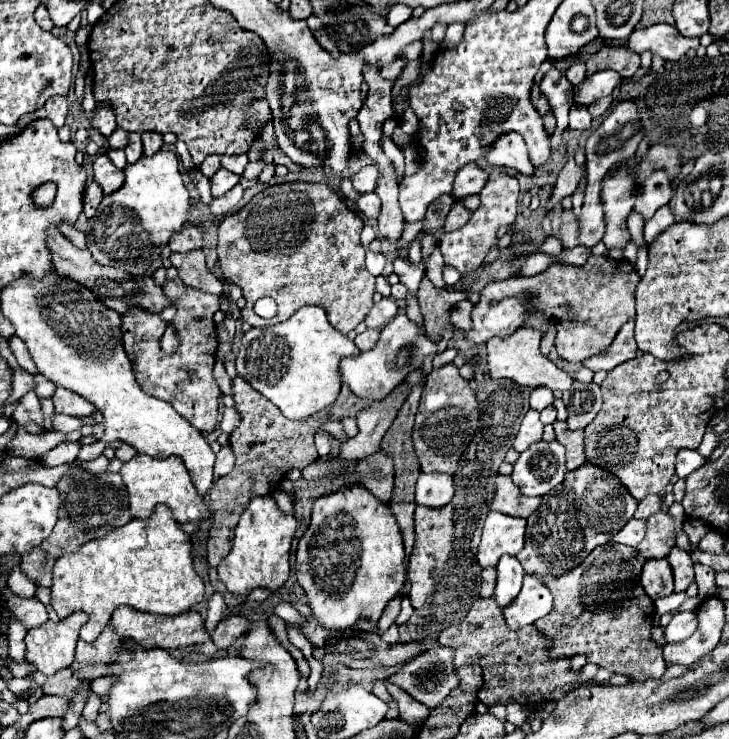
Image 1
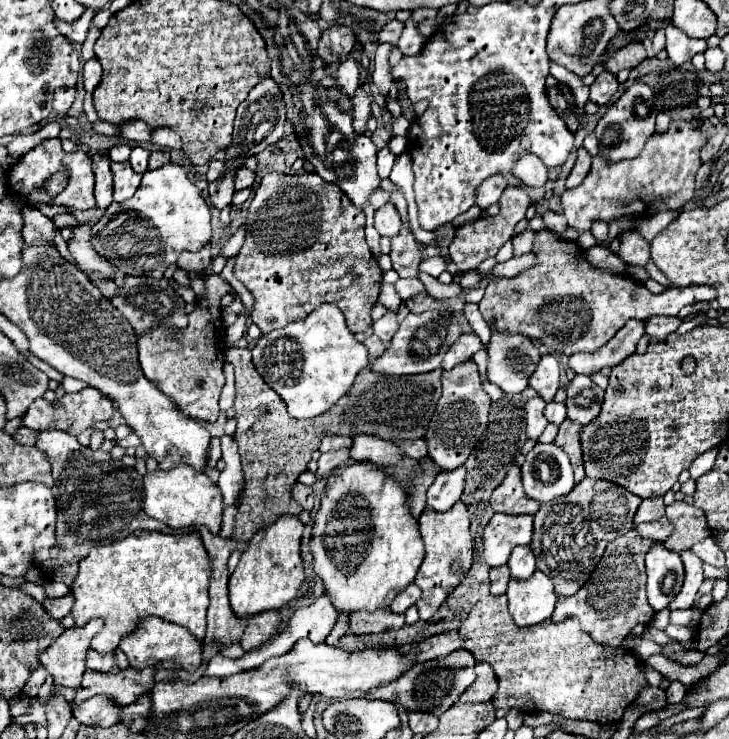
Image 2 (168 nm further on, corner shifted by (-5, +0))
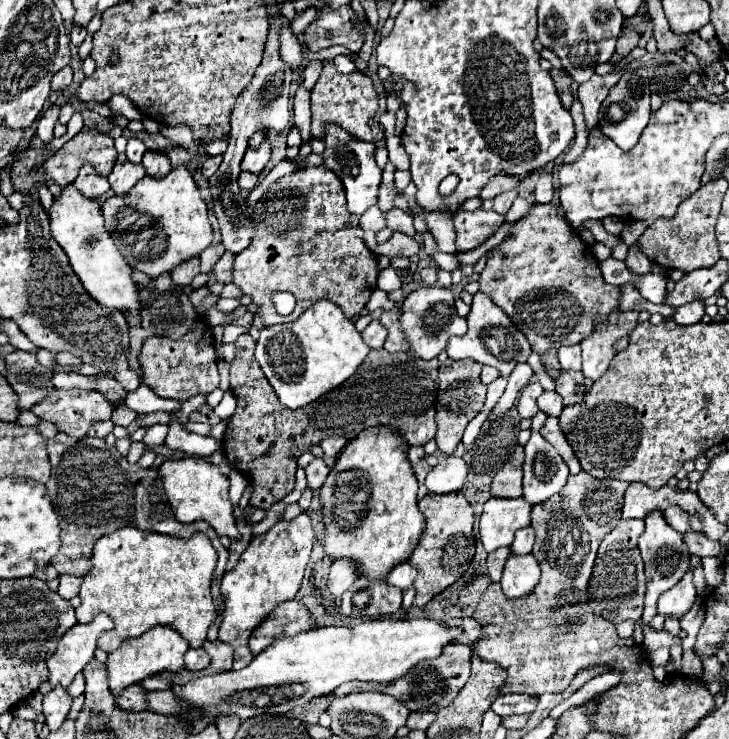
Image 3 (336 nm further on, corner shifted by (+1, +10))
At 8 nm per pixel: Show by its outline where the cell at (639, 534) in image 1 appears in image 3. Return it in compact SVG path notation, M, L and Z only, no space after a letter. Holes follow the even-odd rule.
M670 506L666 508L666 520L670 526L674 526L674 530L686 534L690 530L688 526L688 512L684 512L680 506Z

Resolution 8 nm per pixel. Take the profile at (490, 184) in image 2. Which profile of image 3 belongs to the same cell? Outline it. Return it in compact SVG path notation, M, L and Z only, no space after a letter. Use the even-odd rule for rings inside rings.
M498 174L496 178L490 178L488 186L484 186L484 190L480 192L480 198L496 198L498 194L506 192L506 190L516 190L518 188L518 178L512 178L512 176L504 176L504 174Z

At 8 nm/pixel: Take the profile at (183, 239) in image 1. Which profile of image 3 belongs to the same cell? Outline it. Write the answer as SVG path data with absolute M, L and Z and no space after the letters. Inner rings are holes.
M190 258L188 262L182 262L176 270L172 270L172 280L176 282L176 286L186 288L192 284L194 276L200 272L200 260L198 258Z

